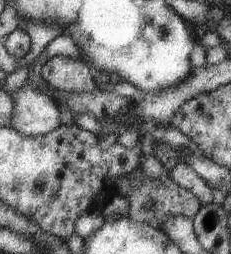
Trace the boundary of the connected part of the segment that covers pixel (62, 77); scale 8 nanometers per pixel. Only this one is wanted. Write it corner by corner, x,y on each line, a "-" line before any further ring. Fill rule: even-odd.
62,55
47,58
41,77
54,90
62,92
97,92
95,81
88,74
85,63
73,62

